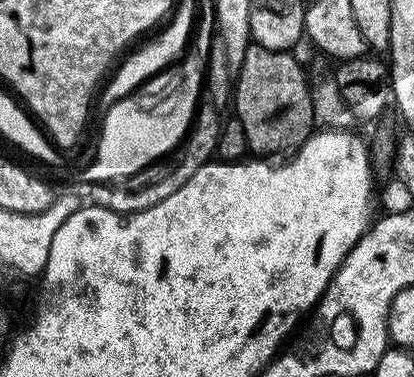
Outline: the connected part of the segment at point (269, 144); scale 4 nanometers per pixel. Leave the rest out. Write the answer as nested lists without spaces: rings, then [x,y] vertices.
[[[255,44],[249,46],[246,52],[246,60],[242,60],[242,68],[234,78],[234,106],[236,102],[236,110],[234,116],[242,124],[242,132],[246,132],[246,140],[248,141],[248,149],[256,156],[272,156],[268,154],[284,154],[280,156],[288,156],[299,150],[300,145],[305,142],[311,134],[314,133],[314,123],[312,121],[312,90],[310,82],[308,86],[308,78],[304,75],[304,70],[300,67],[300,62],[295,58],[295,53],[287,50],[271,50],[270,48],[262,48]]]

